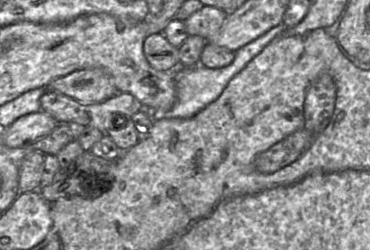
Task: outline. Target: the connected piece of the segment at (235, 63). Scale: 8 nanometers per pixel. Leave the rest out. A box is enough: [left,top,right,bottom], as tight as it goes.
[153,24,285,121]

